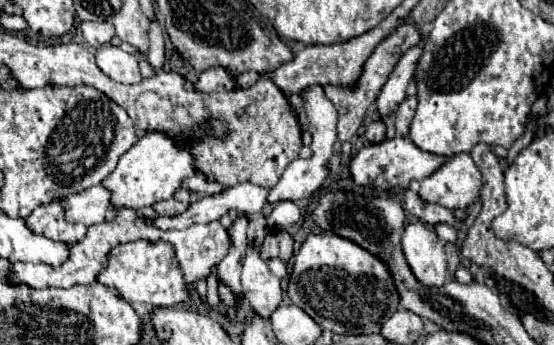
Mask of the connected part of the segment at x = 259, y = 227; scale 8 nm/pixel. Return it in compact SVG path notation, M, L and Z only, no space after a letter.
M265 216L249 218L249 228L247 228L249 246L243 262L243 272L241 272L243 296L251 304L251 308L265 320L283 302L283 290L279 280L273 276L273 272L259 256L259 242L263 242L267 232L269 228L265 222Z

